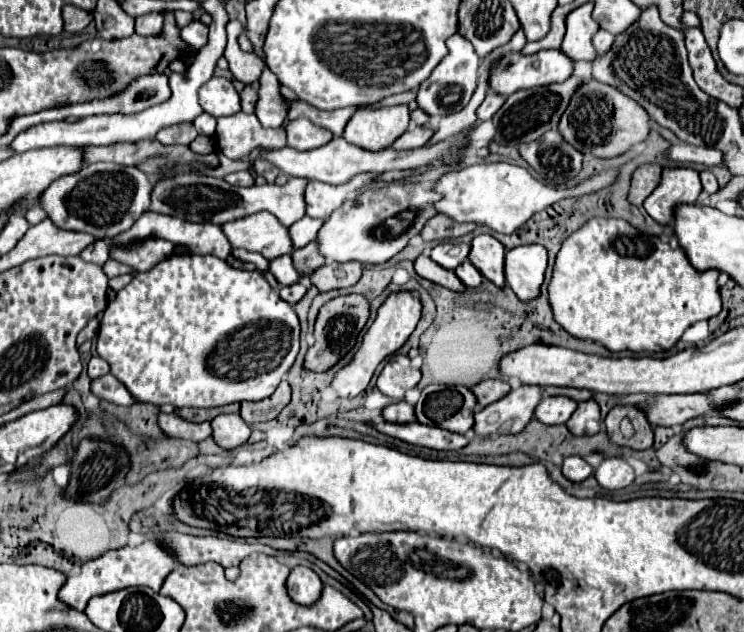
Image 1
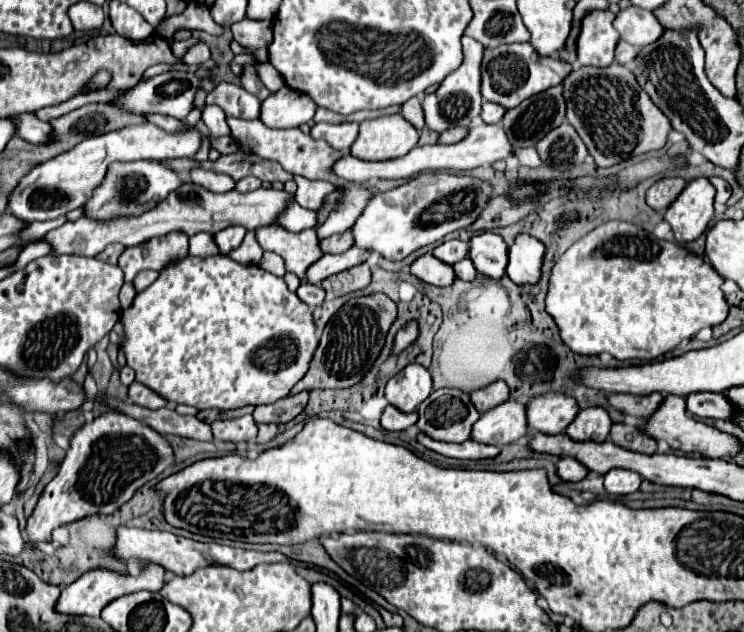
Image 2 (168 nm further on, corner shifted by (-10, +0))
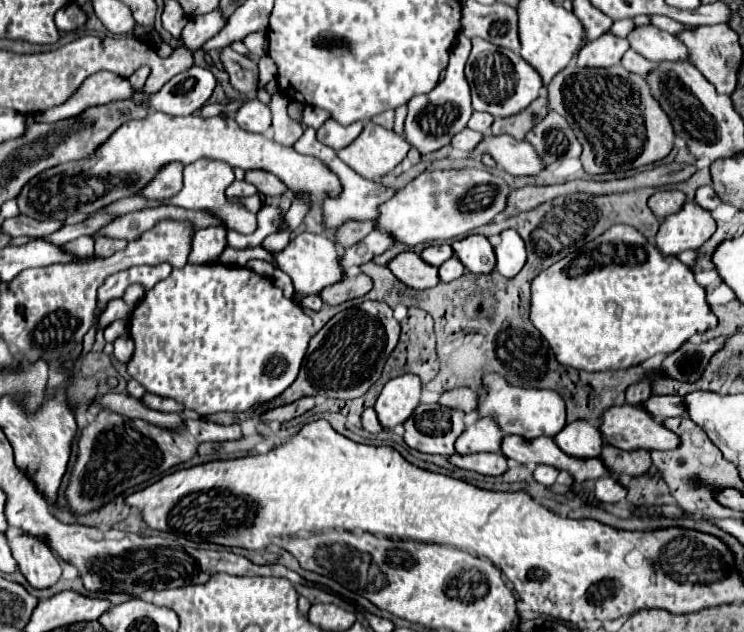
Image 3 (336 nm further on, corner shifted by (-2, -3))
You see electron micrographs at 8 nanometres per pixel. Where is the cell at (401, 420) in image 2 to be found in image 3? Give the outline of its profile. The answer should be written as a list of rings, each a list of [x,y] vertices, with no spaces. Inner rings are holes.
[[[365,409],[363,411],[363,429],[369,431],[369,433],[379,433],[381,427],[379,427],[379,421],[377,421],[377,415],[373,409]]]

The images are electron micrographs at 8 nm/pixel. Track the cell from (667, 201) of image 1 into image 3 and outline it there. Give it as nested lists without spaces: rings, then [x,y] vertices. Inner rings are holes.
[[[687,201],[683,211],[661,221],[655,245],[663,255],[677,255],[687,249],[699,249],[715,233],[715,219],[697,203]]]

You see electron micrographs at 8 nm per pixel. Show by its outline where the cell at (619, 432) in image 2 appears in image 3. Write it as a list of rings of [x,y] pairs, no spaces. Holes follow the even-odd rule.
[[[605,445],[601,461],[609,469],[609,473],[615,477],[621,477],[621,475],[641,477],[651,467],[651,457],[649,457],[649,451],[645,451],[645,449],[623,451],[623,449]]]

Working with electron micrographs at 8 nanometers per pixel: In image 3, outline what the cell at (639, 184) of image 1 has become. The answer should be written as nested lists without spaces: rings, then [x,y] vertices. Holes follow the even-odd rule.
[[[659,191],[659,193],[651,195],[651,199],[649,199],[649,207],[659,219],[665,219],[665,217],[681,211],[683,203],[685,203],[685,193],[681,193],[681,191]]]

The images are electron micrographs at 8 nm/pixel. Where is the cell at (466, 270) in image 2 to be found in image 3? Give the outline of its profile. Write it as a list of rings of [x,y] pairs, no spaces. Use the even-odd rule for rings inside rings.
[[[451,257],[451,259],[447,259],[447,263],[443,263],[441,267],[439,267],[439,279],[441,281],[453,281],[453,279],[459,279],[461,275],[465,273],[465,267],[463,267],[463,263],[459,263],[459,259],[455,259],[455,257]]]

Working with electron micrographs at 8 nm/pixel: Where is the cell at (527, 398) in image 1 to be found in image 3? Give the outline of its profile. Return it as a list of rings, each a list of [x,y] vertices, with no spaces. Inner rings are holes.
[[[477,419],[457,439],[455,449],[459,455],[497,453],[501,439],[503,439],[503,433],[499,431],[499,427],[495,427],[493,419]]]

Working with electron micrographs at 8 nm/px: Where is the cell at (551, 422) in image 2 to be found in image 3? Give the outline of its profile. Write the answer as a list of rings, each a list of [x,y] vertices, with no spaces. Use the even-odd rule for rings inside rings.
[[[499,373],[483,375],[485,397],[479,397],[477,417],[493,417],[505,435],[521,435],[525,439],[535,439],[541,435],[555,437],[565,427],[565,403],[557,391],[549,389],[525,389],[513,387]]]

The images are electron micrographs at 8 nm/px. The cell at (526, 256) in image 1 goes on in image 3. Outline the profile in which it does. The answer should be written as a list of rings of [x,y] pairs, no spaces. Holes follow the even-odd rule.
[[[505,229],[501,233],[501,241],[495,247],[495,257],[497,257],[497,271],[505,277],[515,277],[523,265],[525,265],[525,243],[519,237],[517,231]]]

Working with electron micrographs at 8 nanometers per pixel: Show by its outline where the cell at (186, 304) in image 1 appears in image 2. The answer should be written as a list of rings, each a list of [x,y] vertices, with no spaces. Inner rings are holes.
[[[223,254],[209,256],[209,258],[187,256],[179,264],[165,268],[151,286],[147,286],[145,290],[137,292],[133,304],[121,314],[121,324],[123,324],[123,340],[121,340],[119,348],[123,350],[123,354],[127,358],[127,366],[131,366],[135,370],[135,380],[141,382],[143,386],[151,388],[159,396],[163,396],[167,402],[195,406],[197,410],[205,410],[205,408],[231,410],[231,408],[247,406],[247,404],[253,404],[253,406],[257,406],[257,404],[273,404],[279,398],[289,396],[291,388],[305,376],[305,372],[309,368],[309,362],[313,358],[313,352],[317,348],[313,316],[309,314],[307,304],[303,304],[297,298],[297,294],[287,290],[283,278],[273,276],[273,274],[261,270],[259,266],[239,264],[239,262],[235,262],[235,260],[231,260],[229,256],[223,256]]]

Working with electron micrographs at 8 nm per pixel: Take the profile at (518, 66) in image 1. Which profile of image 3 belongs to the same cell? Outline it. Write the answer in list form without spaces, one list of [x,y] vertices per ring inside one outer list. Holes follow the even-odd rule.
[[[481,37],[471,39],[471,43],[473,49],[465,65],[465,77],[471,87],[475,111],[485,111],[493,117],[511,117],[521,113],[531,101],[541,95],[543,81],[539,79],[539,73],[521,59],[521,55],[513,53],[511,49],[497,47]]]

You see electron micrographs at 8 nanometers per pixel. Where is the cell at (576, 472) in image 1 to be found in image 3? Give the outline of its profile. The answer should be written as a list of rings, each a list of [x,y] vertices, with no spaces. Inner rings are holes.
[[[537,465],[537,469],[533,471],[533,479],[545,487],[553,485],[555,479],[557,479],[559,471],[555,467],[549,467],[549,465]]]

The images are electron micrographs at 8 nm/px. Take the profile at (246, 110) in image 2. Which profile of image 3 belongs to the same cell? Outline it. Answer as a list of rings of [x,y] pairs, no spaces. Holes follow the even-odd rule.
[[[259,99],[247,101],[237,113],[235,113],[235,121],[239,123],[239,127],[243,127],[245,131],[251,133],[265,133],[271,127],[271,111],[265,103],[261,103]]]

